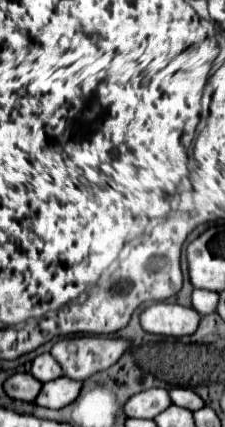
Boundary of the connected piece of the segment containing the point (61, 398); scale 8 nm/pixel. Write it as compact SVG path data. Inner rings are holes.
M59 377L59 379L43 383L43 387L33 403L39 407L47 407L47 409L61 409L61 407L73 403L77 399L79 391L81 391L79 381L73 381L69 377Z

